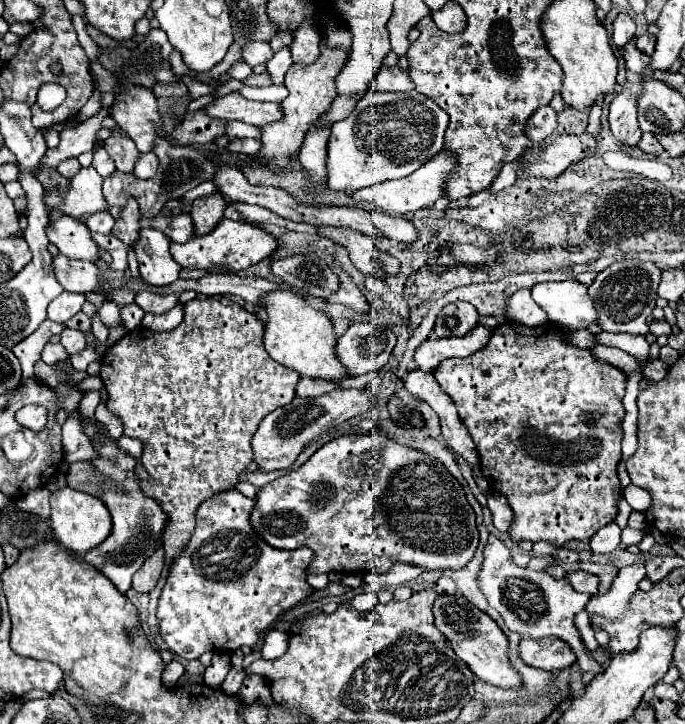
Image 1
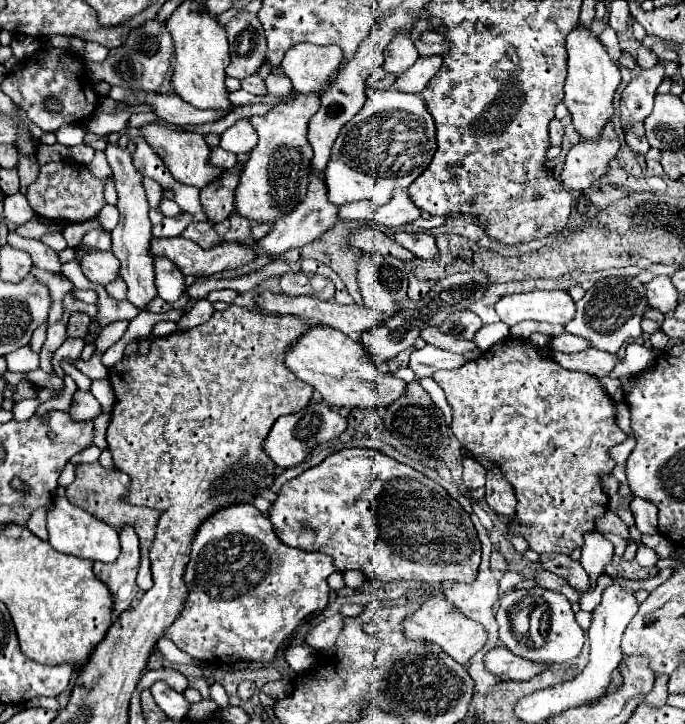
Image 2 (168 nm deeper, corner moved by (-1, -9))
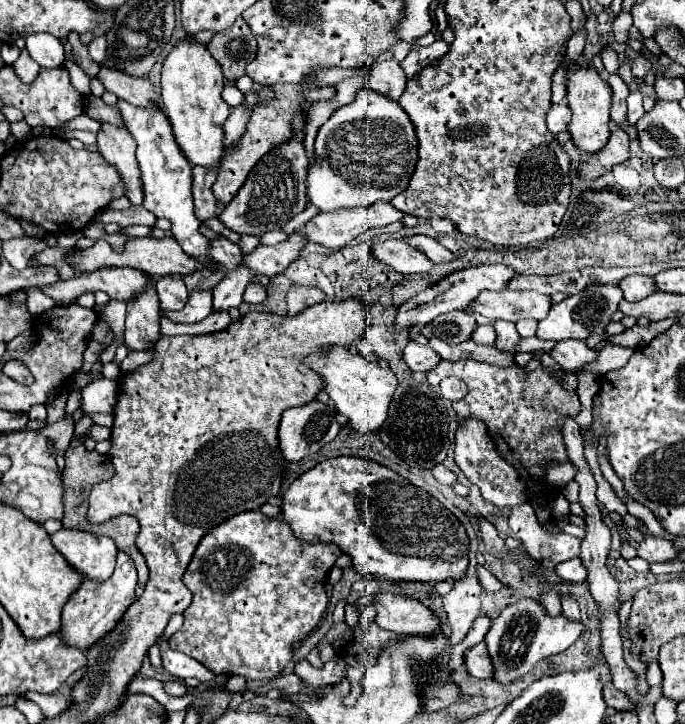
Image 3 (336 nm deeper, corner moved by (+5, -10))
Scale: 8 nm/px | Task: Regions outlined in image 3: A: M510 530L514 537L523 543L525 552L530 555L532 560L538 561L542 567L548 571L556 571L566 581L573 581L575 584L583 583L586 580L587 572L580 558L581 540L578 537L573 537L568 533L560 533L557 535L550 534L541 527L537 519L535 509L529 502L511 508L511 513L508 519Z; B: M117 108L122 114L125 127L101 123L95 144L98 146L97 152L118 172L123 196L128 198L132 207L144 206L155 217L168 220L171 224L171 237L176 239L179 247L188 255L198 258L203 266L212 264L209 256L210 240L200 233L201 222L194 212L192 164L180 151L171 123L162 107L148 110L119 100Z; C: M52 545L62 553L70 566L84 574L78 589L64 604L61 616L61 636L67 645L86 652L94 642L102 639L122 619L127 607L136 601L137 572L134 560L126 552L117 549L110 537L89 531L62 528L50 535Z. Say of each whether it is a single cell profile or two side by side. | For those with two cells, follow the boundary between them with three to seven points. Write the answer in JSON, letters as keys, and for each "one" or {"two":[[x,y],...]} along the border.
{"A":{"two":[[578,558],[569,558],[561,562],[555,570]]},"B":{"two":[[125,127],[136,143],[134,155],[140,171],[143,205]]},"C":{"two":[[118,549],[113,571],[107,578],[101,580],[85,578]]}}

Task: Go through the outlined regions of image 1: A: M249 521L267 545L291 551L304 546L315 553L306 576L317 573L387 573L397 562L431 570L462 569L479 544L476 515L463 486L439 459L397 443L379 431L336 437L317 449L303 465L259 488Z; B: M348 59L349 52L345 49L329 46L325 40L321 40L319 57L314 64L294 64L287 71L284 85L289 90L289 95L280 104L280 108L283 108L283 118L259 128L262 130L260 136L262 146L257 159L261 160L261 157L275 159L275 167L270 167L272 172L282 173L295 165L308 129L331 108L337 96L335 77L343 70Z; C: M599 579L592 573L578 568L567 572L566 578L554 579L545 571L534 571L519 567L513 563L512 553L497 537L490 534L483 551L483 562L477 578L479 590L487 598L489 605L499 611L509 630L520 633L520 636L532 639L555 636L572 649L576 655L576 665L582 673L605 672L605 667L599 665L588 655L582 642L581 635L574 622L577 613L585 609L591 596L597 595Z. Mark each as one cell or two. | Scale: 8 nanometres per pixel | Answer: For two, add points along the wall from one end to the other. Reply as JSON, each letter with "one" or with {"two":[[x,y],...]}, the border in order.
{"A":"one","B":"one","C":{"two":[[566,578],[573,588],[580,592],[588,592],[591,595]]}}

